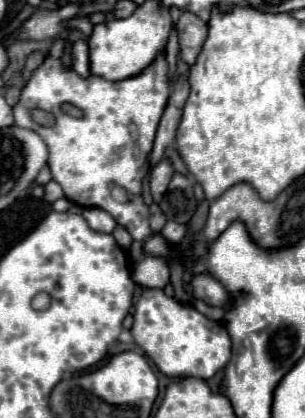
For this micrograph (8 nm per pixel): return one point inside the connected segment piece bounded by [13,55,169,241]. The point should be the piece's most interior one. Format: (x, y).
(106, 146)

